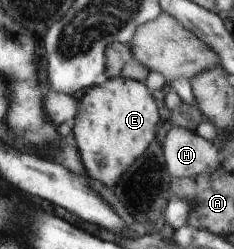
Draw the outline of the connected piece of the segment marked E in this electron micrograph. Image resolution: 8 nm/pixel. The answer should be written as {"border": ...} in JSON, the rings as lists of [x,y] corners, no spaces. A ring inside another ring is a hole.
{"border":[[[111,77],[106,78],[100,85],[93,86],[78,99],[72,132],[73,145],[79,150],[80,160],[83,160],[85,168],[95,178],[111,180],[111,176],[121,176],[123,170],[139,154],[143,154],[153,140],[159,120],[153,98],[149,96],[141,81]],[[101,158],[107,162],[107,166],[99,164]]]}

